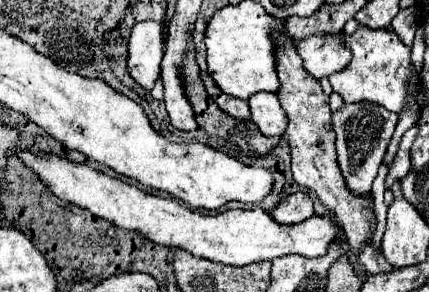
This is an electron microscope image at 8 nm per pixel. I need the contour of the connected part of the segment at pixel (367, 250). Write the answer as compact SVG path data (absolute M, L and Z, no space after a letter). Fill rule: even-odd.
M281 43L281 59L277 59L277 75L281 79L281 91L277 91L279 103L287 113L287 141L293 155L293 179L297 185L315 191L321 203L335 213L337 223L341 225L345 239L351 251L357 255L357 261L367 269L369 275L391 273L393 267L387 263L383 253L373 247L373 235L377 227L377 215L373 207L371 195L355 195L349 191L345 177L337 163L335 153L335 131L331 127L331 109L329 109L329 95L323 93L319 81L309 75L303 67L303 59L297 55L293 43Z

